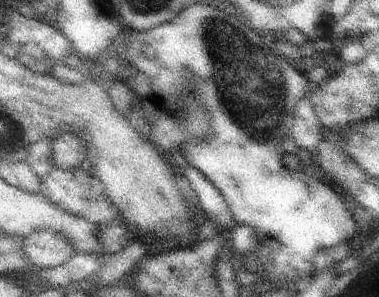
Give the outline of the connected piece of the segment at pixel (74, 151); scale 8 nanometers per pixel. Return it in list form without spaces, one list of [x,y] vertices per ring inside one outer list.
[[[61,134],[51,144],[55,170],[75,170],[85,166],[85,146],[71,134]]]

